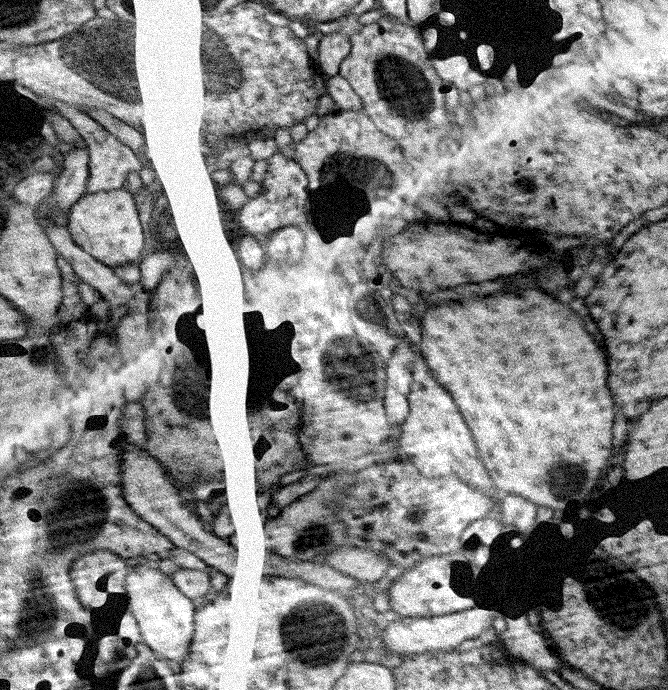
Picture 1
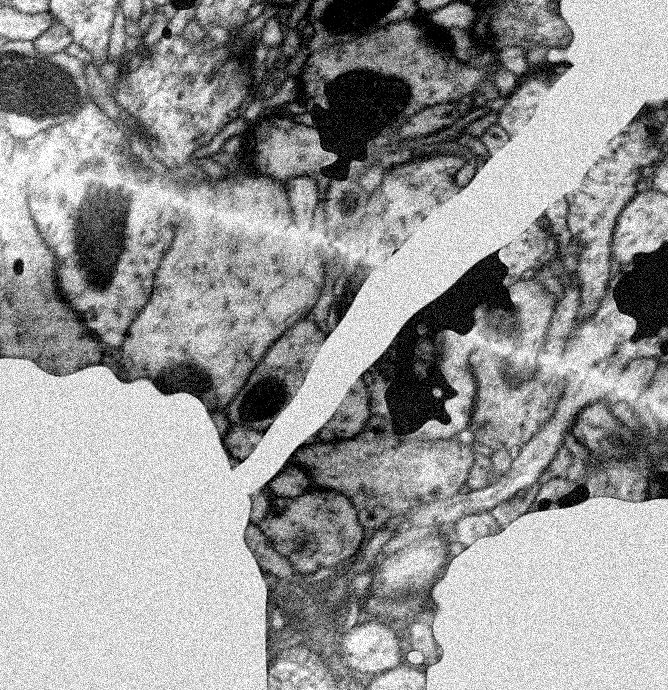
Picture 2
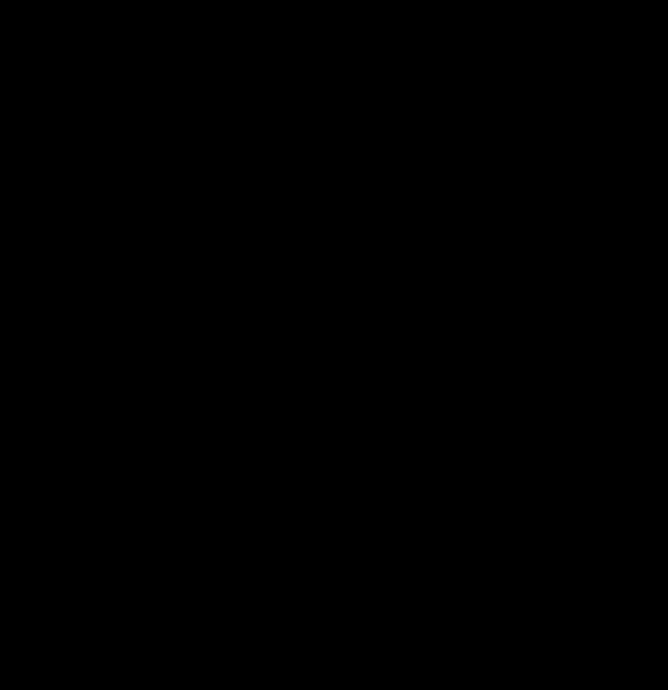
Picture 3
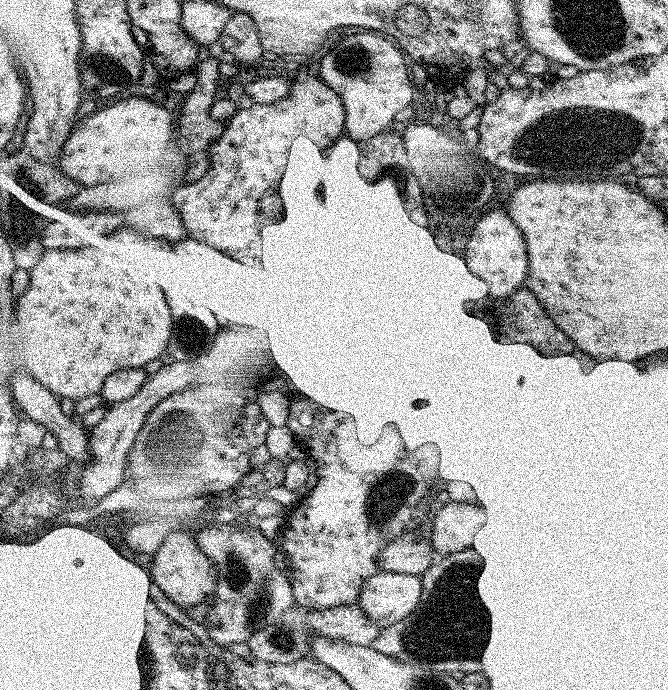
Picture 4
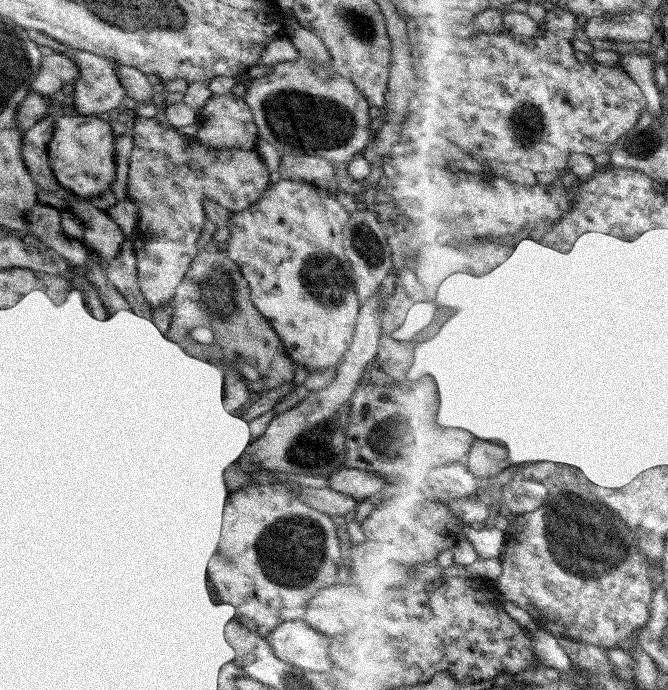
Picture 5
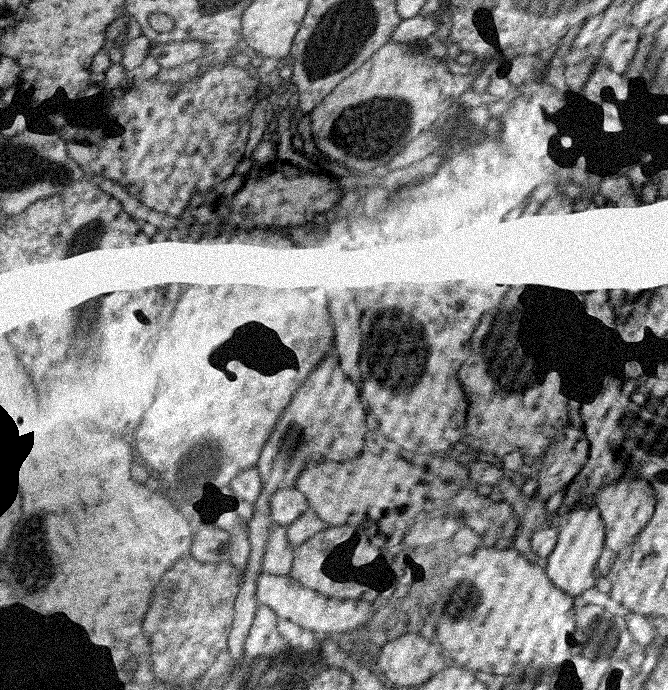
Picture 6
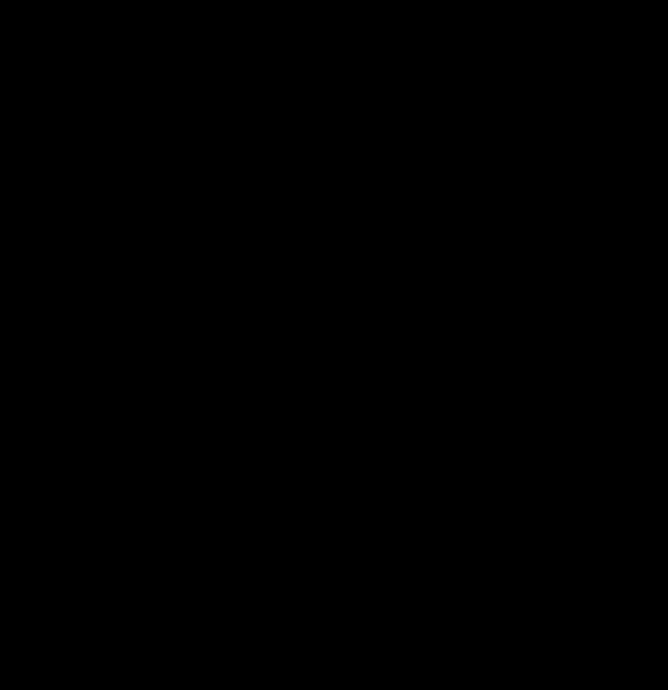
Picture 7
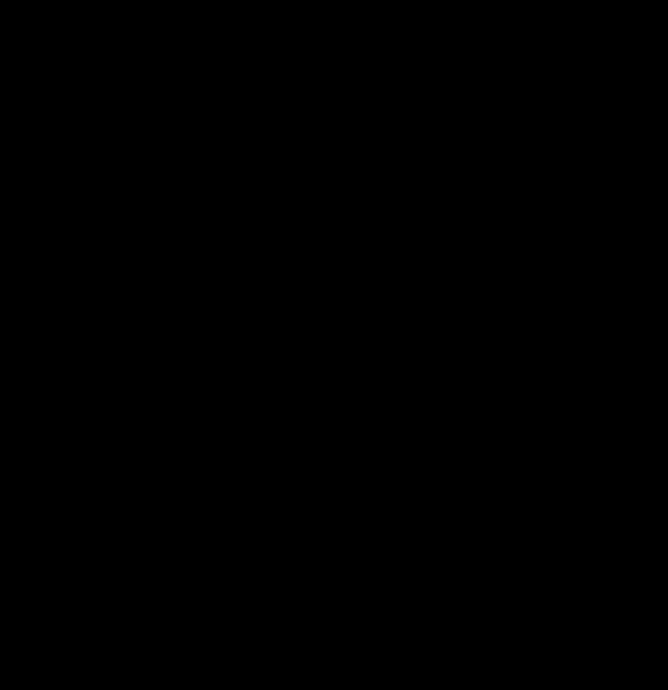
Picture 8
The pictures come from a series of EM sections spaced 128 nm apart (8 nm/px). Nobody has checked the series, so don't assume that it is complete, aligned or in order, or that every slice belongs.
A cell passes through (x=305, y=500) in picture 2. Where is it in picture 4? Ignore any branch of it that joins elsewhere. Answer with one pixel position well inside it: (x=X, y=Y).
(x=456, y=526)

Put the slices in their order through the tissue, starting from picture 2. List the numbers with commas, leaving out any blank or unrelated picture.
2, 6, 1, 5, 4

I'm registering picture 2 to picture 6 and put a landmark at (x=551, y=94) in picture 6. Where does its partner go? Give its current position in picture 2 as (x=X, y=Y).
(x=610, y=161)

